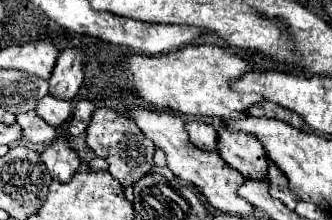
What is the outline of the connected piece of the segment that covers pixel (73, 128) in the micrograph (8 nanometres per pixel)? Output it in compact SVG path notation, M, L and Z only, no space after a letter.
M80 100L72 112L72 118L68 122L68 128L66 132L72 134L72 136L80 136L86 128L88 128L88 122L90 122L90 116L94 112L94 104L88 102L88 100Z

